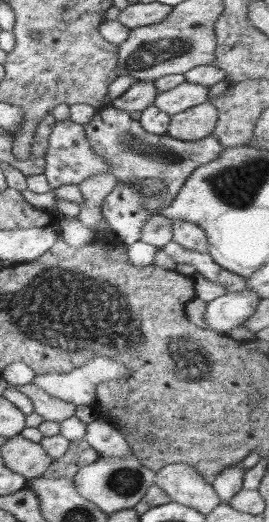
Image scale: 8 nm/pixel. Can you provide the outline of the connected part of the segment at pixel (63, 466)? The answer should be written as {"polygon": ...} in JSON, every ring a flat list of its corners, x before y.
{"polygon":[[84,439,73,440,60,458,52,458,52,464,40,476,74,478,79,469,95,463,98,458,99,454]]}

